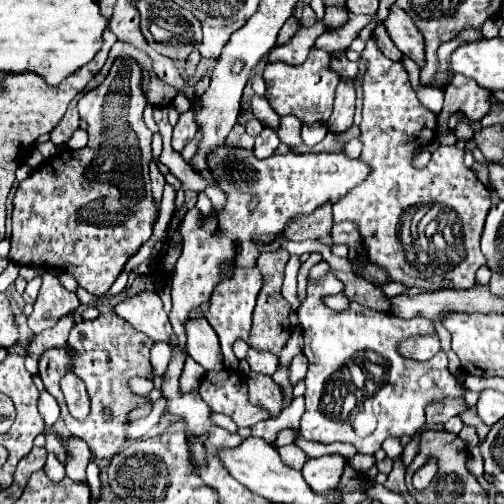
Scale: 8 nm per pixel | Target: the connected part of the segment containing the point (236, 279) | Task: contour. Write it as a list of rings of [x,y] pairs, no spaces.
[[[236,266],[234,268],[234,274],[232,278],[220,282],[210,298],[210,308],[206,312],[206,320],[214,326],[218,338],[220,338],[220,344],[222,344],[222,352],[224,352],[224,366],[226,368],[236,368],[238,366],[238,360],[232,352],[232,344],[236,340],[244,340],[248,342],[248,336],[250,336],[250,326],[252,326],[252,310],[254,310],[254,304],[256,304],[256,296],[262,288],[262,274],[258,270],[258,266],[252,266],[252,268],[244,268],[244,266]]]

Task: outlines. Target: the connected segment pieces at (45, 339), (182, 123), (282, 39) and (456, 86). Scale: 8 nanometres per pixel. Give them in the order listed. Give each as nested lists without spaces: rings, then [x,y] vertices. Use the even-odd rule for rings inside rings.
[[[70,314],[62,316],[58,320],[58,324],[50,330],[44,330],[42,334],[38,334],[28,346],[26,346],[26,352],[30,358],[38,358],[44,350],[48,348],[56,348],[56,346],[64,346],[64,342],[68,340],[68,334],[74,326],[74,318]]]
[[[198,98],[192,100],[192,108],[190,112],[184,112],[178,120],[178,124],[174,126],[174,132],[172,132],[172,148],[176,152],[182,152],[182,148],[194,138],[196,134],[196,122],[192,122],[192,114],[194,114],[194,106],[196,106]]]
[[[290,16],[290,18],[288,18],[288,22],[284,24],[284,28],[282,28],[282,30],[280,30],[280,34],[278,34],[278,42],[280,42],[280,44],[286,44],[286,42],[296,34],[298,26],[300,26],[300,22],[296,22],[296,18],[294,18],[294,16]]]
[[[456,74],[454,80],[444,90],[444,112],[454,114],[462,110],[468,120],[480,120],[492,104],[492,94],[482,88],[476,80]]]

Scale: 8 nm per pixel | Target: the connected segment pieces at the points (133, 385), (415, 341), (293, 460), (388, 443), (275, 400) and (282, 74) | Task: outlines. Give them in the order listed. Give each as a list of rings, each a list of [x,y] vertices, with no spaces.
[[[139,377],[131,378],[129,386],[134,393],[142,396],[148,396],[154,389],[153,381]]]
[[[428,334],[428,336],[412,336],[408,340],[404,340],[398,347],[398,352],[404,358],[413,359],[416,361],[427,361],[440,352],[440,340],[438,334]]]
[[[296,444],[278,448],[278,454],[280,454],[280,458],[282,458],[284,464],[288,464],[288,466],[292,466],[292,468],[296,468],[296,470],[302,470],[304,462],[308,460],[308,456],[306,456]]]
[[[386,438],[384,444],[382,444],[382,448],[386,450],[388,458],[391,458],[392,460],[398,458],[398,456],[402,454],[402,444],[400,444],[400,439],[398,438]]]
[[[250,374],[248,390],[250,390],[252,402],[256,402],[258,406],[264,406],[266,410],[270,410],[272,418],[276,418],[276,416],[280,414],[282,392],[280,392],[278,384],[276,384],[274,380],[270,380],[270,376],[264,376],[264,374]]]
[[[322,50],[311,51],[307,60],[297,66],[286,62],[272,62],[266,66],[266,100],[278,116],[292,114],[302,124],[328,122],[334,104],[334,90],[340,82],[340,76],[330,70],[330,54]]]

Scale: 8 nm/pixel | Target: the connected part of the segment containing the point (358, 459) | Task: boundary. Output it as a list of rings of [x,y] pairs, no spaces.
[[[356,454],[356,456],[350,460],[350,468],[356,470],[358,474],[364,474],[364,472],[370,470],[374,464],[376,464],[374,456],[368,456],[368,454]]]

